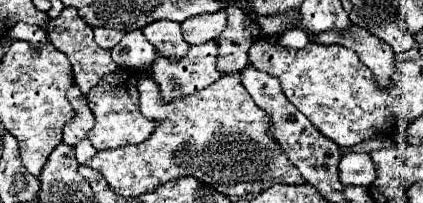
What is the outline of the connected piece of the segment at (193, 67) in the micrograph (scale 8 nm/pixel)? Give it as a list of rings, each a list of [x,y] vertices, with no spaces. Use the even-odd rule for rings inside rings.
[[[215,42],[189,46],[189,52],[183,58],[163,58],[161,54],[157,54],[151,66],[151,76],[159,85],[163,101],[170,102],[170,98],[175,100],[201,92],[203,88],[213,84],[219,78],[219,72],[215,70],[215,56]],[[171,78],[177,80],[179,90],[171,86]]]

